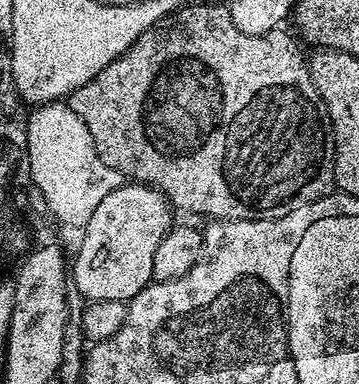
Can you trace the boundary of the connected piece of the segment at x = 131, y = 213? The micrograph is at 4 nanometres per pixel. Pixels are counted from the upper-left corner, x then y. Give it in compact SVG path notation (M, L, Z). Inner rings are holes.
M127 181L113 189L113 193L109 193L109 197L105 197L105 201L101 201L101 205L93 209L93 217L89 217L89 221L81 228L83 240L79 243L79 252L75 259L73 255L73 266L69 271L74 290L76 287L87 301L130 301L136 293L152 282L153 257L157 253L157 245L173 226L171 214L173 208L168 203L167 196L145 183Z

